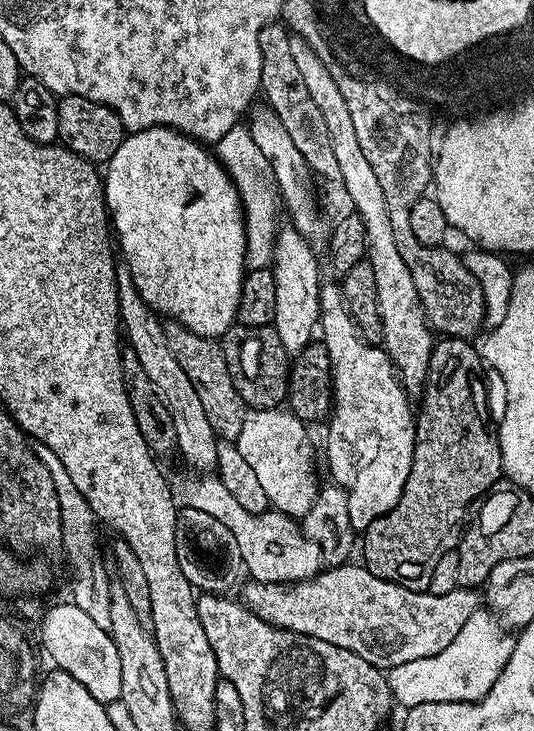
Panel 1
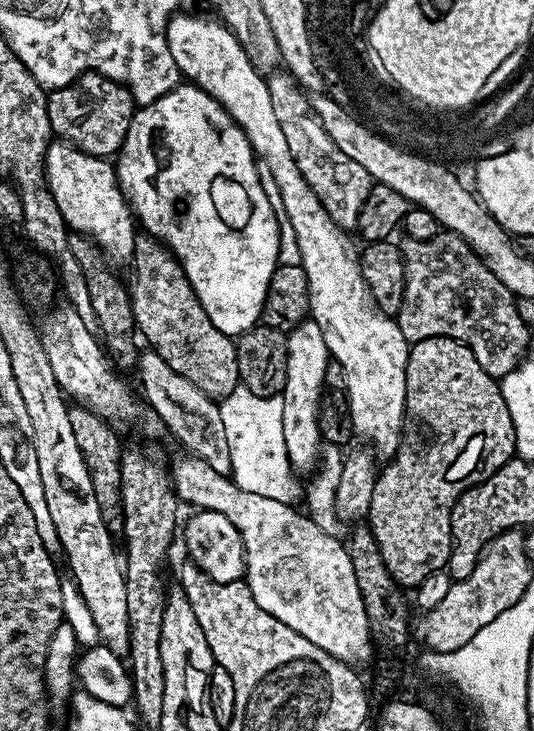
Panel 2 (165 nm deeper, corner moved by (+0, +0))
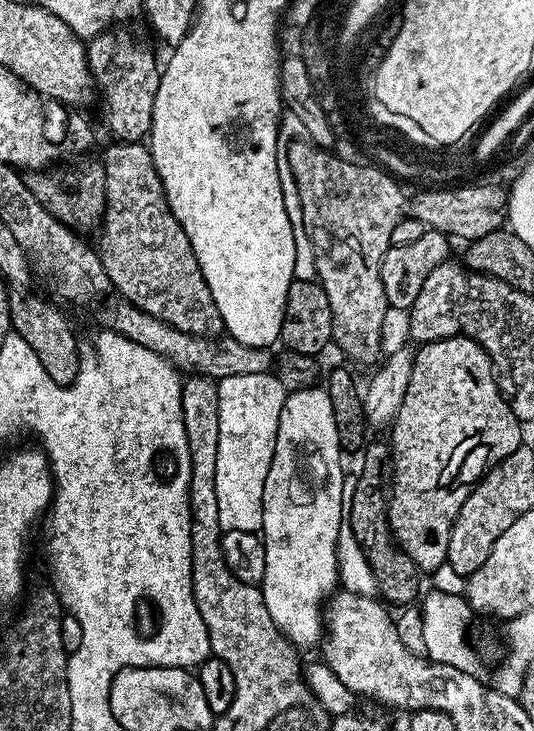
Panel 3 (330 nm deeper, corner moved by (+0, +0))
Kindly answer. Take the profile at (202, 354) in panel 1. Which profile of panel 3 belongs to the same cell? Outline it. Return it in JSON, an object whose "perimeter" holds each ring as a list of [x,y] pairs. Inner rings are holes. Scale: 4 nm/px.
{"perimeter":[[[112,142],[104,156],[102,155],[102,163],[106,200],[104,218],[98,228],[98,251],[111,287],[134,306],[146,310],[146,314],[154,314],[154,318],[178,330],[186,330],[186,334],[211,337],[221,335],[224,332],[224,323],[218,314],[214,294],[210,294],[210,286],[206,286],[206,278],[198,266],[198,258],[194,254],[194,246],[190,246],[186,230],[182,230],[178,218],[174,218],[170,210],[147,143]]]}

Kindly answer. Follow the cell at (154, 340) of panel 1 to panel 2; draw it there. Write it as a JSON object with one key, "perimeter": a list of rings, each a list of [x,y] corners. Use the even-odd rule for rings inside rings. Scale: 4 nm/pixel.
{"perimeter":[[[52,142],[43,157],[42,172],[65,225],[73,233],[94,241],[113,265],[131,265],[136,255],[138,224],[124,199],[113,161],[86,154],[67,142]]]}

